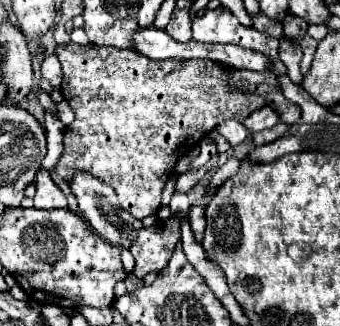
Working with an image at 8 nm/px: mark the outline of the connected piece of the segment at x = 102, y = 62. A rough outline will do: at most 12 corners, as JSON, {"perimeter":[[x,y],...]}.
{"perimeter":[[55,47],[63,179],[135,219],[177,161],[263,97],[209,59]]}

